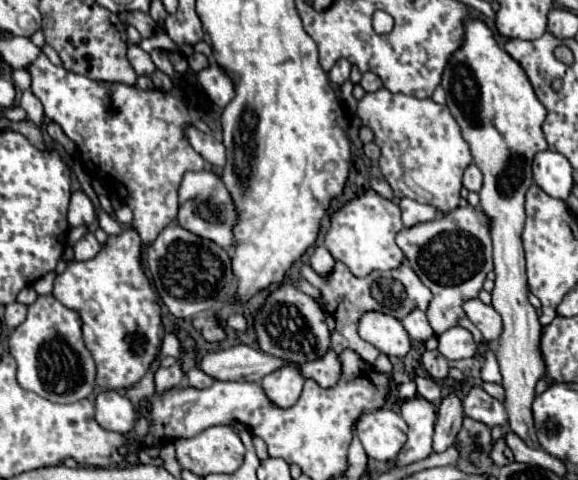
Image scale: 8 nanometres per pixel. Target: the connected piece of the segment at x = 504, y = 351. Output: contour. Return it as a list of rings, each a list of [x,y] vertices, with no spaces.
[[[465,19],[463,45],[451,55],[441,85],[447,93],[447,107],[461,125],[463,137],[471,147],[473,163],[483,173],[483,189],[479,191],[481,211],[489,219],[497,273],[491,305],[503,319],[503,331],[495,355],[503,375],[505,409],[511,419],[529,419],[535,383],[543,377],[545,367],[537,349],[541,323],[535,307],[529,303],[521,229],[525,225],[525,191],[533,183],[531,161],[537,151],[547,149],[541,131],[547,111],[535,97],[523,67],[497,45],[493,31],[481,19]]]

